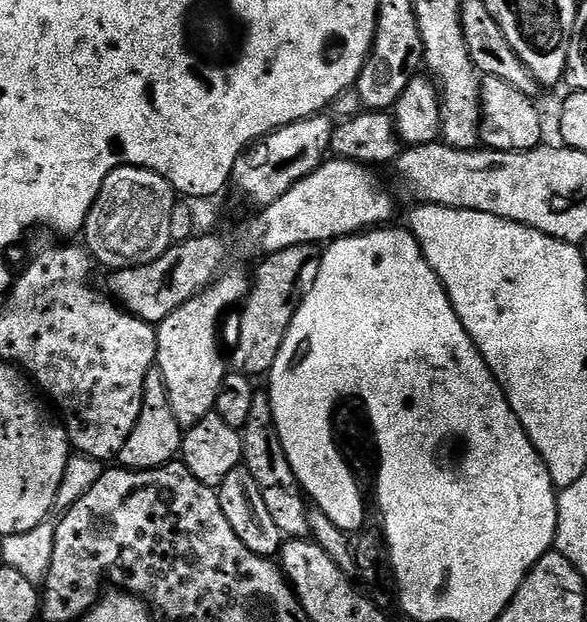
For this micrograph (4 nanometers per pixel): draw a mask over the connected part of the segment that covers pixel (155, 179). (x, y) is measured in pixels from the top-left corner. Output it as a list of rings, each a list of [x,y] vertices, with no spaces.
[[[121,165],[105,179],[97,199],[87,216],[85,248],[96,262],[108,265],[111,271],[129,265],[153,263],[173,244],[169,235],[169,219],[177,194],[171,184],[151,169]]]

